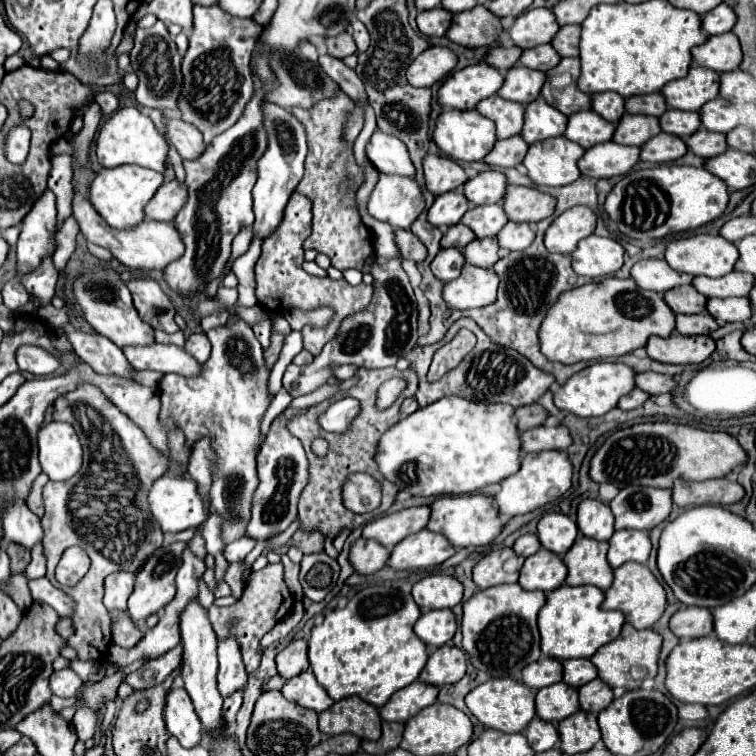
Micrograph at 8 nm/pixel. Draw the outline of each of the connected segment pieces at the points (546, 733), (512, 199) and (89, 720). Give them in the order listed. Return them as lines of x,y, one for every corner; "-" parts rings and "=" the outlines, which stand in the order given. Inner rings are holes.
534,718
530,726
526,728
528,744
534,752
546,752
548,748
554,748
558,742
558,730
552,722
546,722
542,718
=
508,186
502,202
512,222
540,222
554,214
556,198
528,186
=
78,708
78,712
74,714
74,720
72,720
76,732
78,732
78,738
82,742
90,740
96,732
96,724
98,724
98,712
92,712
88,708

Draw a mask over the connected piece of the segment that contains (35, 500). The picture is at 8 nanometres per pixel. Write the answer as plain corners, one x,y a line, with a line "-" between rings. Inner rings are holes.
42,472
42,474
36,478
36,482
32,484
32,490
28,492
26,506
28,506
36,516
42,516
42,514
44,514
44,506
42,506
42,488
44,488
44,484
46,484
48,480
50,480
50,478

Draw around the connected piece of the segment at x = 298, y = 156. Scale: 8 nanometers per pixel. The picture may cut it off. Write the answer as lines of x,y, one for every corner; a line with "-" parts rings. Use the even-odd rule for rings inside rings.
264,104
264,126
268,132
268,150
258,160
258,182
254,186
254,238
264,240
270,236
278,224
282,222
284,208
290,200
290,194
296,190
298,182
304,174
304,158
306,158
306,132
304,126
290,114
276,104

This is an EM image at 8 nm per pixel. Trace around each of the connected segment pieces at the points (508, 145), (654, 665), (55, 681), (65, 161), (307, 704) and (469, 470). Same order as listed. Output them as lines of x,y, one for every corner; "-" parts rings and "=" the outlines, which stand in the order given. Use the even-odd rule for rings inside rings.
512,136
506,140
498,140
494,150
490,150
490,154
486,154
484,162
498,166
498,168
512,168
518,166
524,156
528,152
528,144
522,140
522,136
=
628,622
624,624
620,636
616,640
612,640
608,646
602,646
594,656
592,662
598,668
598,676
612,688
624,686
628,690
632,688
640,688
644,678
654,678
658,672
658,654
662,648
662,636
658,632
654,632
652,628
646,630
636,630
634,626
630,626
-
636,670
642,672
642,676
636,676
=
70,668
54,672
52,678
50,678
50,688
60,698
72,698
72,696
76,696
76,692
78,692
80,686
82,686
80,676
74,670
70,670
=
62,154
62,156
52,156
52,172
48,178
48,190
54,192
56,202
58,202
58,226
62,226
64,218
72,214
72,158
=
306,670
300,676
294,676
292,680
288,680
286,686
282,688
282,694
286,700
316,712
324,712
328,710
328,706
334,704
328,692
316,682
312,670
=
446,396
426,408
418,408
414,414
402,418
396,426
392,426
392,430
386,430
384,436
380,438
380,446
378,446
378,454
376,454
376,462
380,472
384,474
384,478
388,478
390,482
394,482
400,490
408,490
414,496
442,496
442,494
472,494
484,486
502,482
504,478
516,474
516,470
520,468
520,432
518,426
514,422
514,408
508,404
480,404
480,402
472,402
472,400
464,400
460,396

